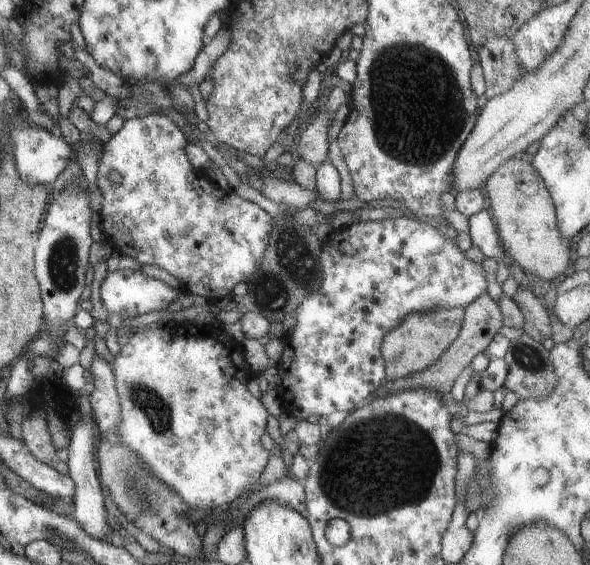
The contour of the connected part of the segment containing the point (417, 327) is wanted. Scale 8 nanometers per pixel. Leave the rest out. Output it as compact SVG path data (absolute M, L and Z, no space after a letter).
M440 307L423 313L405 314L398 326L392 327L381 340L380 352L385 362L384 381L393 381L429 367L458 336L464 308Z

